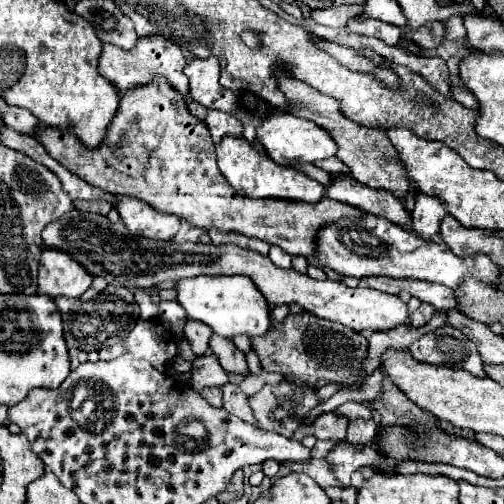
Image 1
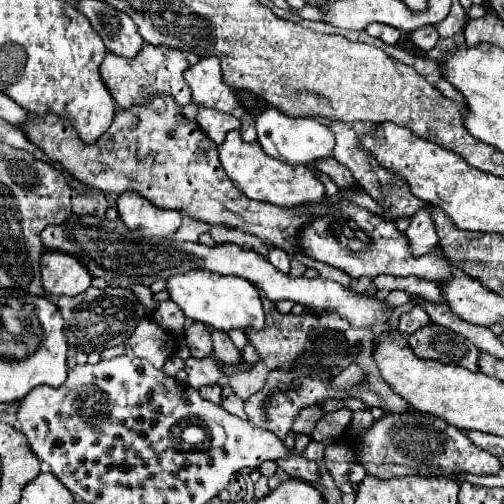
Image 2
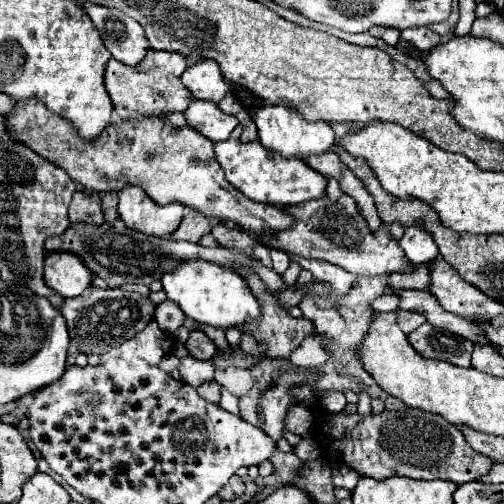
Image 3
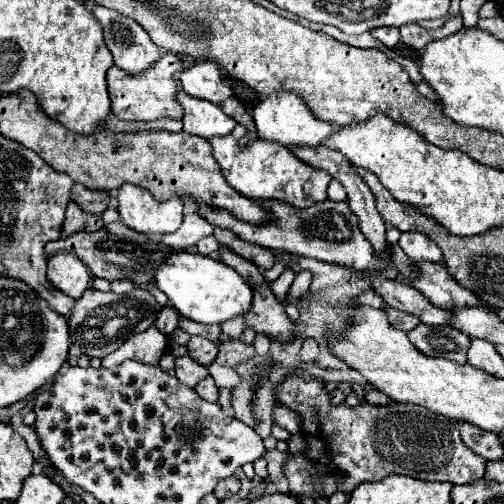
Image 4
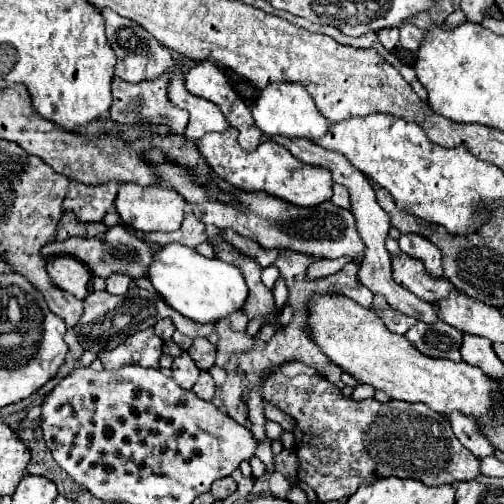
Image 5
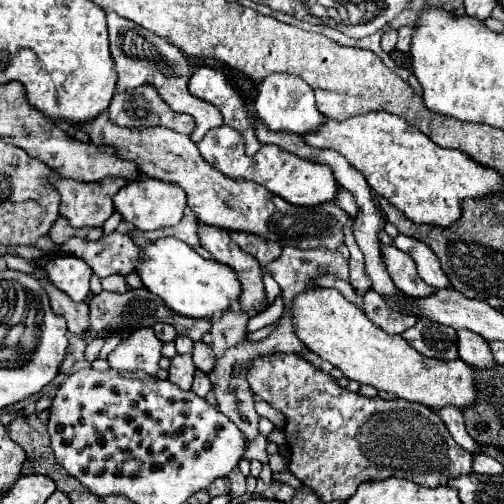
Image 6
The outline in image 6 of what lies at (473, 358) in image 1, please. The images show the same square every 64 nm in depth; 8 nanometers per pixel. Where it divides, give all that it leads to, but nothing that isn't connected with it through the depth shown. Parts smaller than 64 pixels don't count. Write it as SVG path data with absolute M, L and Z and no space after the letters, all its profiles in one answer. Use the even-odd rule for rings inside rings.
M418 318L418 322L402 332L402 338L410 342L420 354L440 360L456 360L458 358L458 334L454 328L438 324L428 318Z

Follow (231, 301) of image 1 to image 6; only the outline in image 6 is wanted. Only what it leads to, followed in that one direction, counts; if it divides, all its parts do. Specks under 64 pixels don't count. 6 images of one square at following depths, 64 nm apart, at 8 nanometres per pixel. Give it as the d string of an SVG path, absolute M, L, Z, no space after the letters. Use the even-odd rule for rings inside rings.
M162 238L142 248L136 272L152 294L160 296L168 308L188 318L214 320L240 300L240 280L230 266L204 260L194 248L176 238Z

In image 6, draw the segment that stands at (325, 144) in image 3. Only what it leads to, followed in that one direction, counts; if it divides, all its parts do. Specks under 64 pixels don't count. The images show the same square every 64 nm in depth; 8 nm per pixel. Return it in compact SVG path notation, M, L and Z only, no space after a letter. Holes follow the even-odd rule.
M284 74L268 76L260 84L260 90L258 90L258 96L256 96L256 104L254 104L254 116L268 130L294 132L294 134L318 132L326 122L326 118L318 112L318 108L314 104L312 88L308 88L308 84L304 84L304 80L300 80L298 76L284 76Z

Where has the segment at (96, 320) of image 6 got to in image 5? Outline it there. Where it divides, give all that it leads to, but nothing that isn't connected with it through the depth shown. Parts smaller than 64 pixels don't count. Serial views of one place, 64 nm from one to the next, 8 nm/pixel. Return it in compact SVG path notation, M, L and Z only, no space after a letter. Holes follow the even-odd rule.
M130 288L122 296L114 296L114 294L106 292L106 290L104 292L90 292L84 298L84 312L82 312L80 320L76 322L76 326L72 330L74 330L76 338L78 338L78 342L82 344L82 348L88 350L88 352L94 352L98 356L98 354L102 354L106 350L112 350L116 346L120 346L122 340L126 336L130 336L132 332L146 330L146 328L154 326L154 322L158 322L164 316L170 316L174 320L174 326L182 334L186 334L190 338L196 338L196 336L208 338L216 330L216 324L196 324L194 320L188 320L186 316L180 316L158 294L152 294L152 292L142 290L142 288Z

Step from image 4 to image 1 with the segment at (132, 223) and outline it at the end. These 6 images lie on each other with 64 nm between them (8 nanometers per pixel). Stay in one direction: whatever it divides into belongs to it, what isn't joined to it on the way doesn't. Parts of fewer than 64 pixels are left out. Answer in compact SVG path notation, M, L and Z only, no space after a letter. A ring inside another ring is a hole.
M120 198L114 208L118 210L122 222L134 236L144 236L152 240L172 240L180 228L178 216L168 216L148 208L142 200Z

